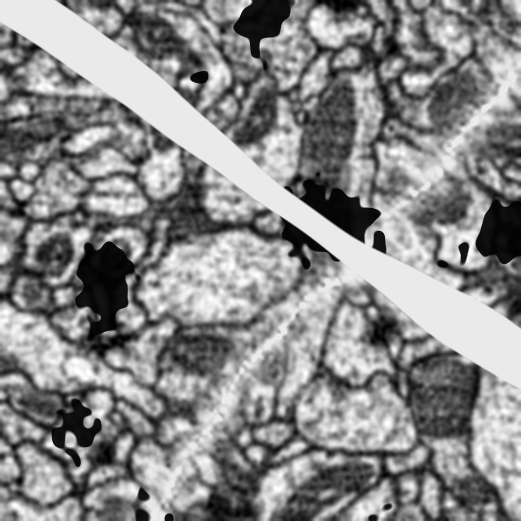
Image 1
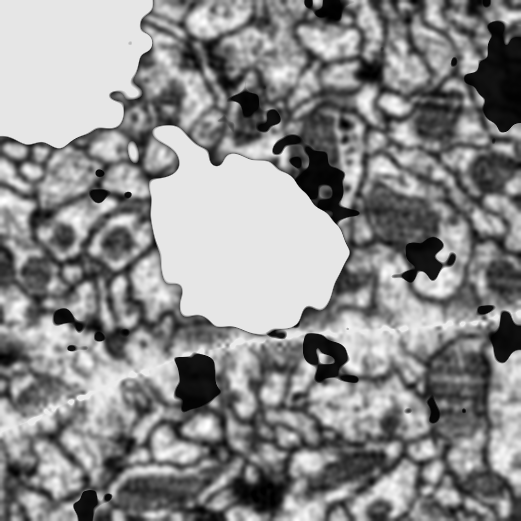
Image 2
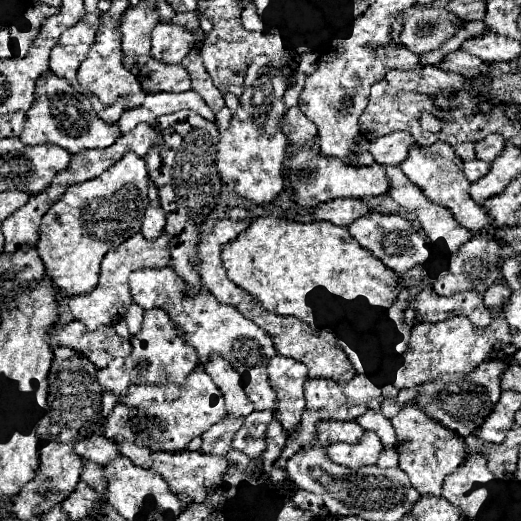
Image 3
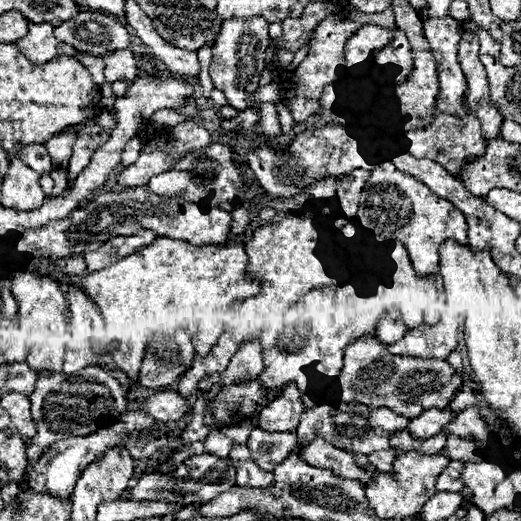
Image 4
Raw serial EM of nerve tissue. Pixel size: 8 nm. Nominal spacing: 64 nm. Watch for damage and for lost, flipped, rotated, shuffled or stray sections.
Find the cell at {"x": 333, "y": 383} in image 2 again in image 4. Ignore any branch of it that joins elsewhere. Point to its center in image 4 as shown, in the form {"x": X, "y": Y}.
{"x": 352, "y": 427}

